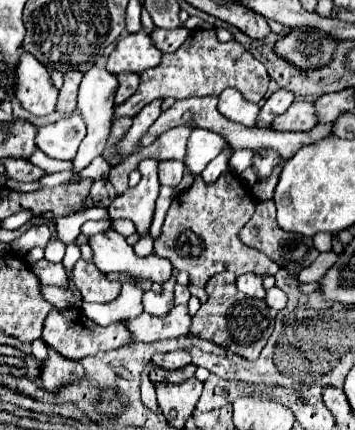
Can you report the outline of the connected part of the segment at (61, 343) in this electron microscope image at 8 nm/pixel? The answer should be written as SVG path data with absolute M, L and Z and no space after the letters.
M53 307L51 313L49 313L49 319L45 321L45 329L43 329L41 339L43 339L45 345L55 349L65 359L81 361L81 359L85 359L89 355L97 355L99 351L113 351L113 349L117 349L121 345L127 345L129 343L129 331L125 329L123 323L113 323L113 325L101 327L101 325L93 323L91 319L87 319L81 309L57 311Z

